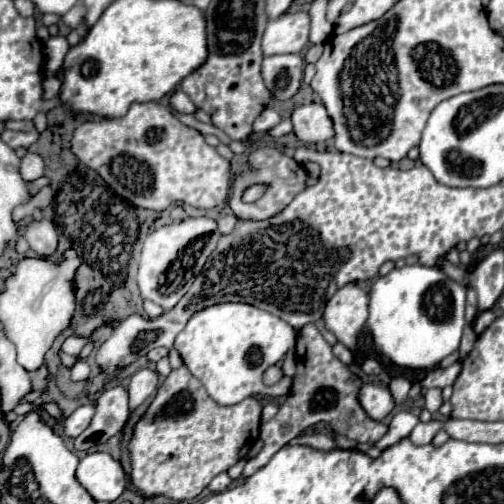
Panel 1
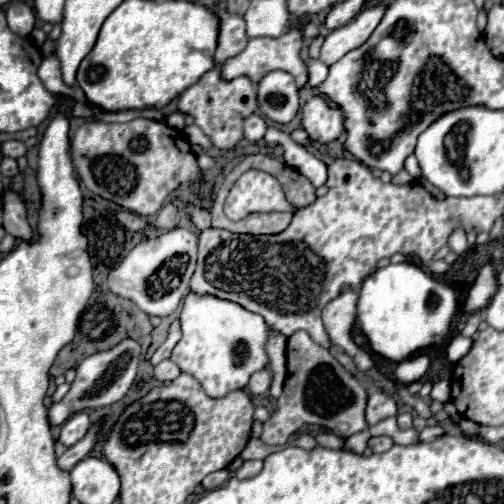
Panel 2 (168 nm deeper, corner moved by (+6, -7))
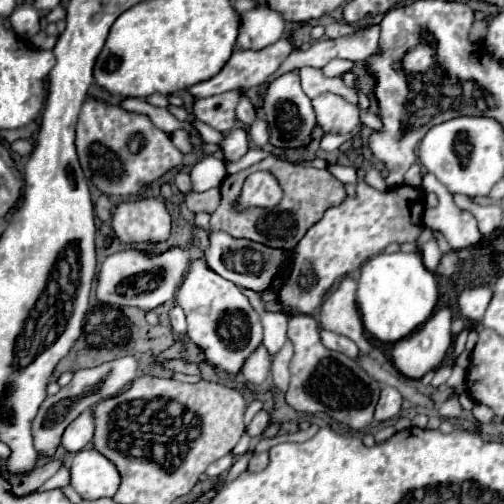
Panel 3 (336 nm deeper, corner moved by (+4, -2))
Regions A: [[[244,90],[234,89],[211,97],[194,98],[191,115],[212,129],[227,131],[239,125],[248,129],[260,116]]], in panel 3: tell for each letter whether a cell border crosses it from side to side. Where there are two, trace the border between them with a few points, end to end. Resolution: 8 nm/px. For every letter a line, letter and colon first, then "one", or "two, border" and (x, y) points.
A: two, border (245, 92), (235, 107), (235, 116), (238, 122)

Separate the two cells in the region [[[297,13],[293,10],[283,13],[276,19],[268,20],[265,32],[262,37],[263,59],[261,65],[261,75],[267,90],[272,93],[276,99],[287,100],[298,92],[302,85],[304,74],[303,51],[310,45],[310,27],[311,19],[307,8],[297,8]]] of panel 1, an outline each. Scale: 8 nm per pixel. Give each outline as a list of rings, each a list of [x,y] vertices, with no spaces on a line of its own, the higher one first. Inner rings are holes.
[[[297,8],[297,13],[292,13],[293,10],[283,13],[276,19],[268,20],[265,32],[262,37],[262,52],[263,55],[282,55],[288,53],[303,53],[307,46],[310,45],[310,27],[311,19],[307,8]]]
[[[303,53],[264,56],[260,71],[267,90],[280,101],[295,96],[302,85],[305,64]]]

